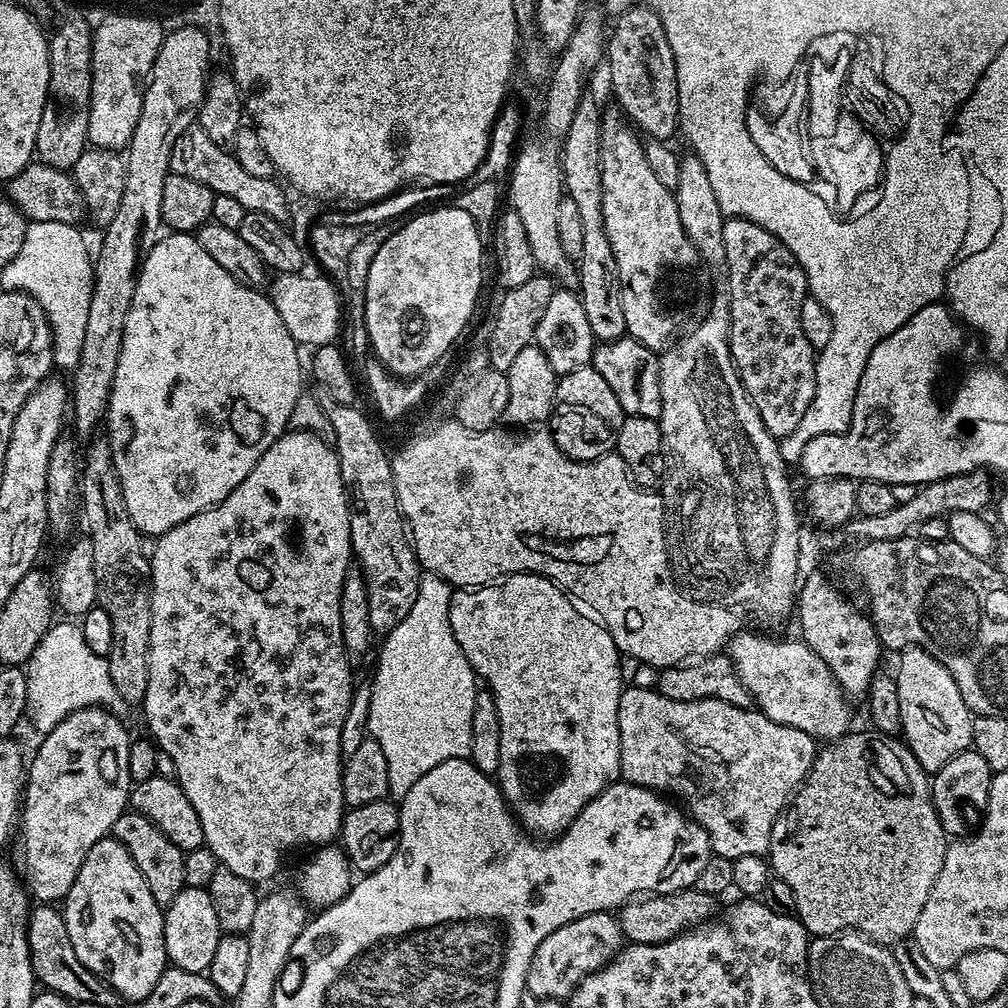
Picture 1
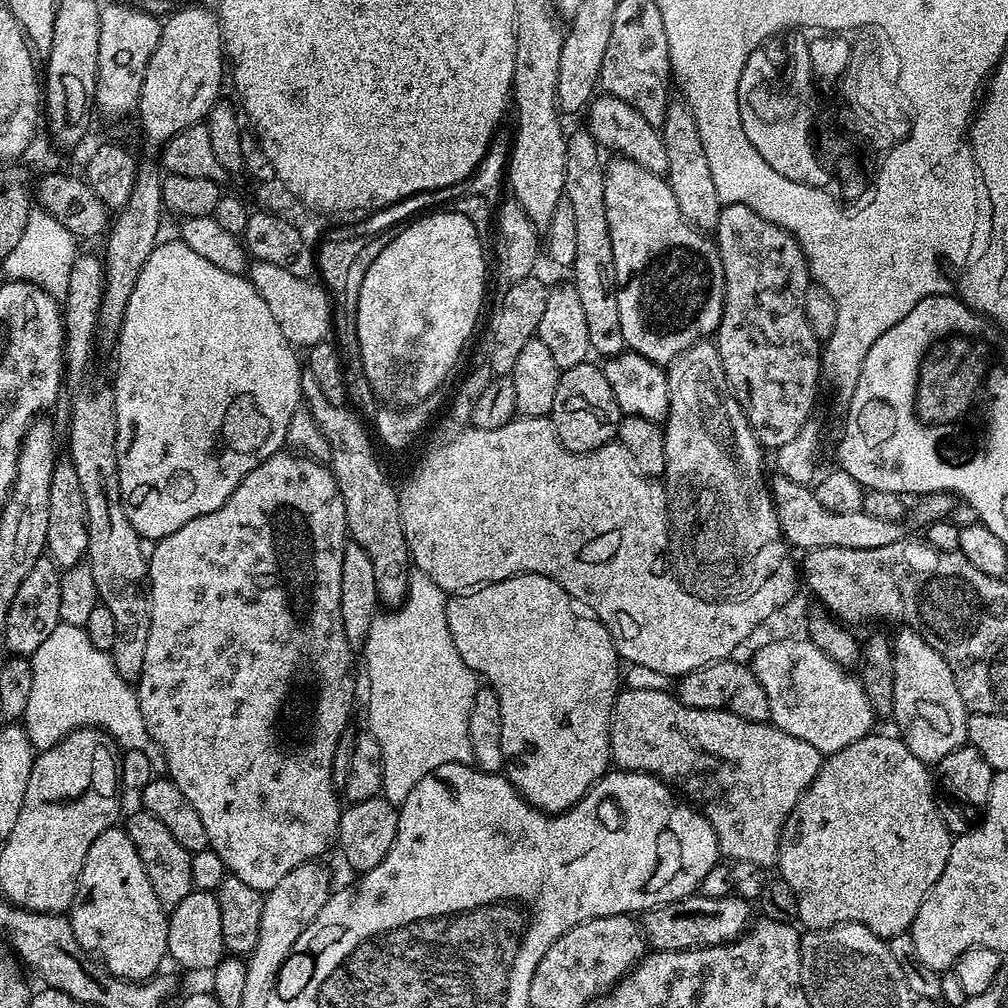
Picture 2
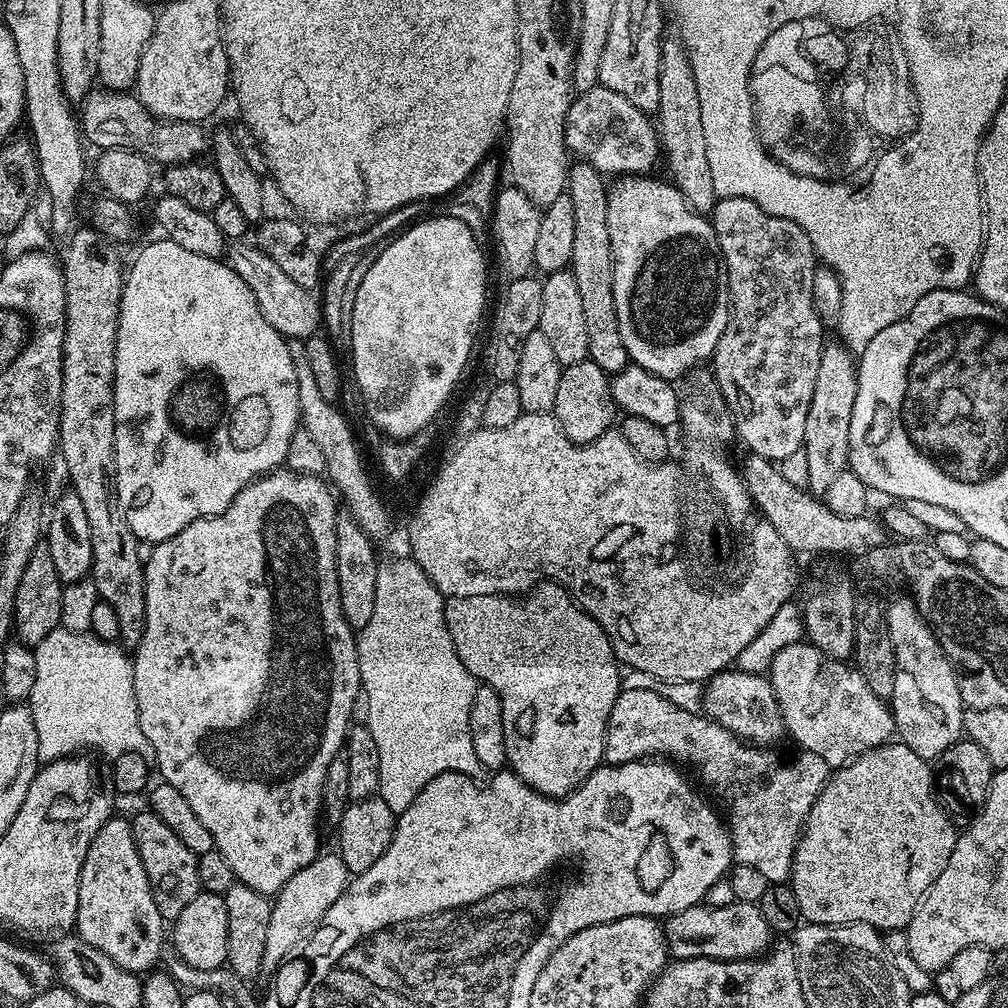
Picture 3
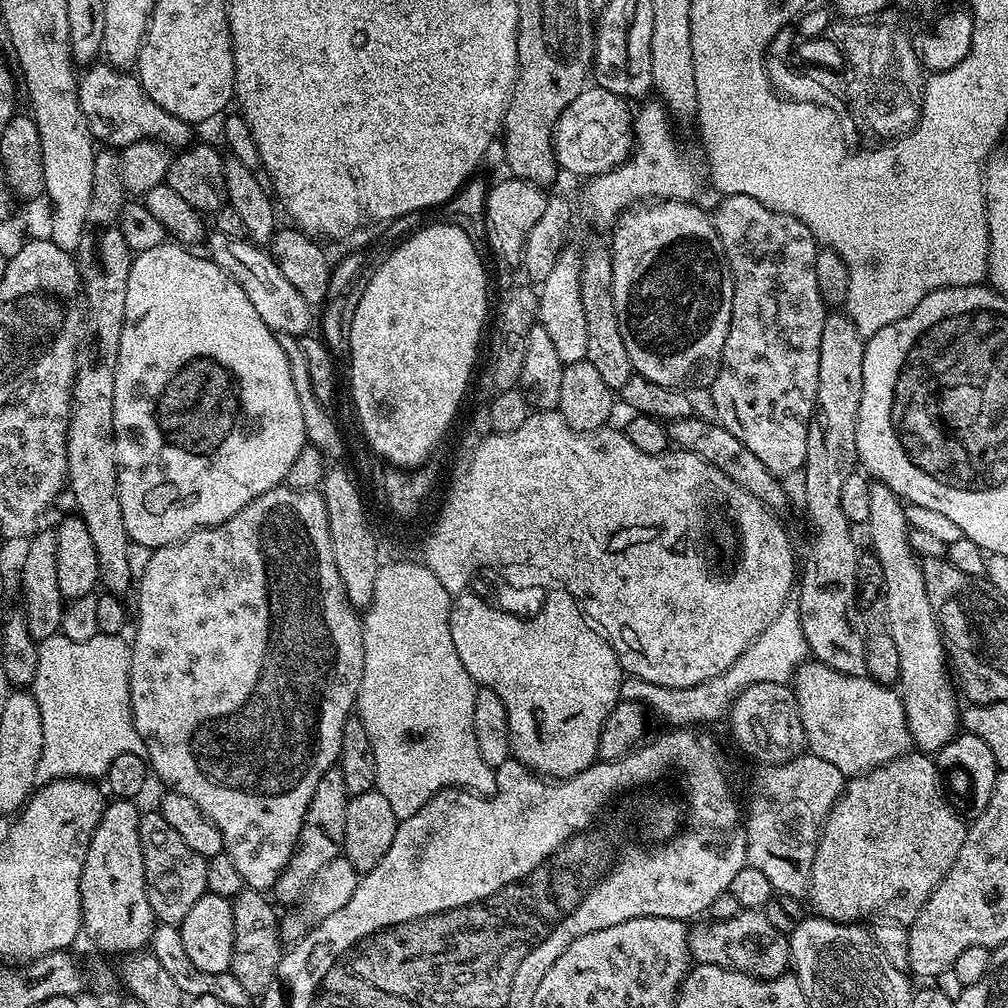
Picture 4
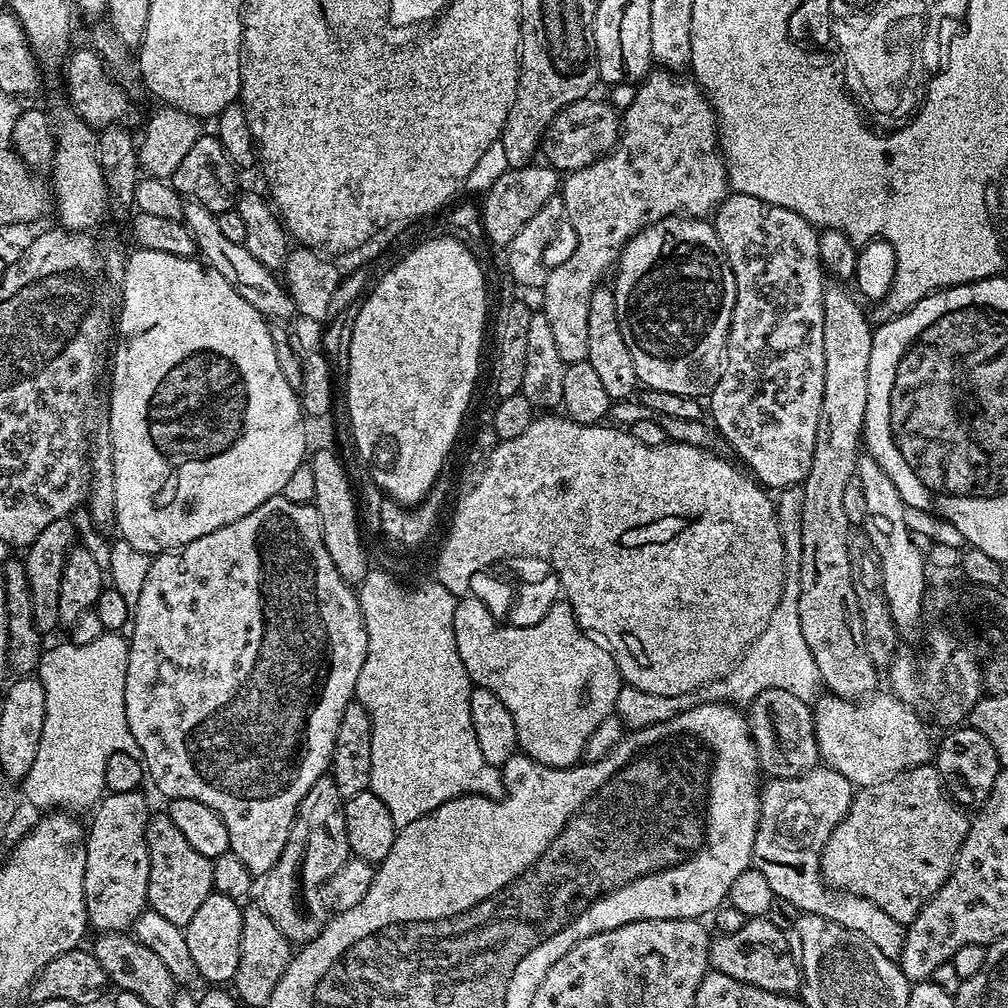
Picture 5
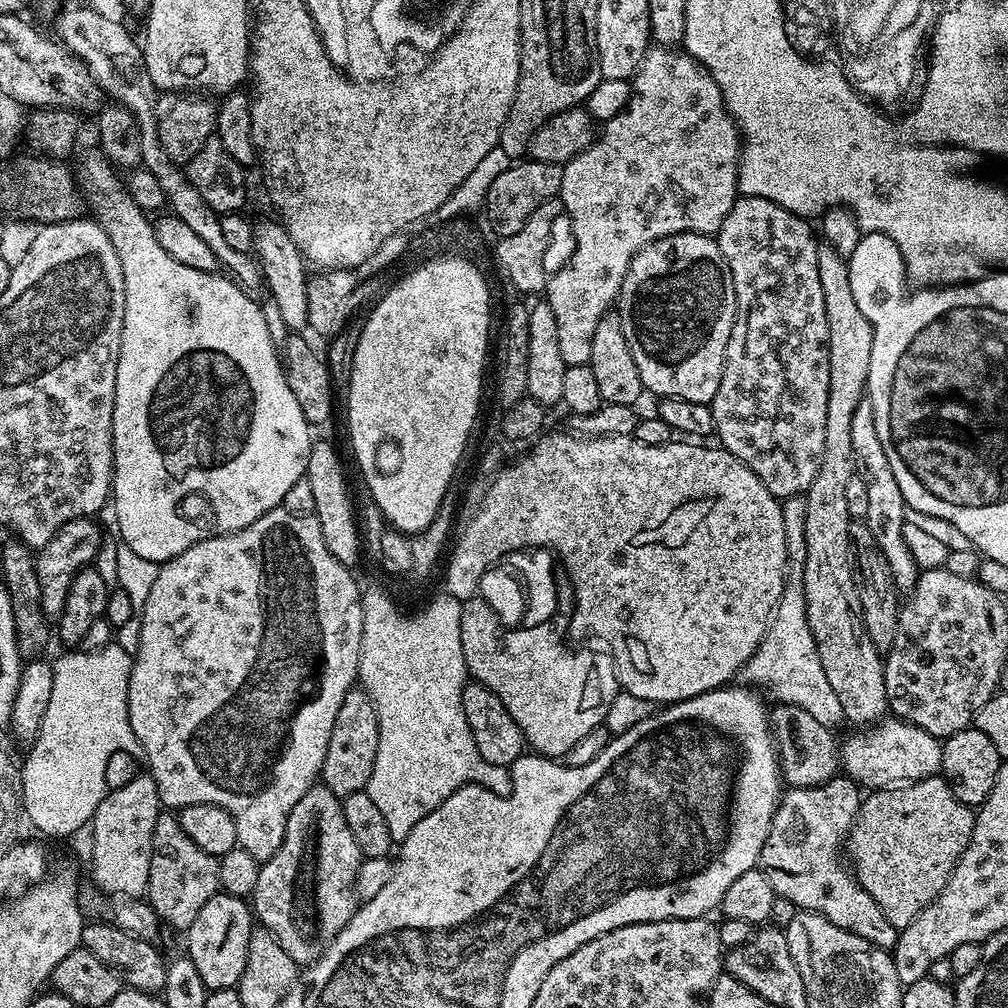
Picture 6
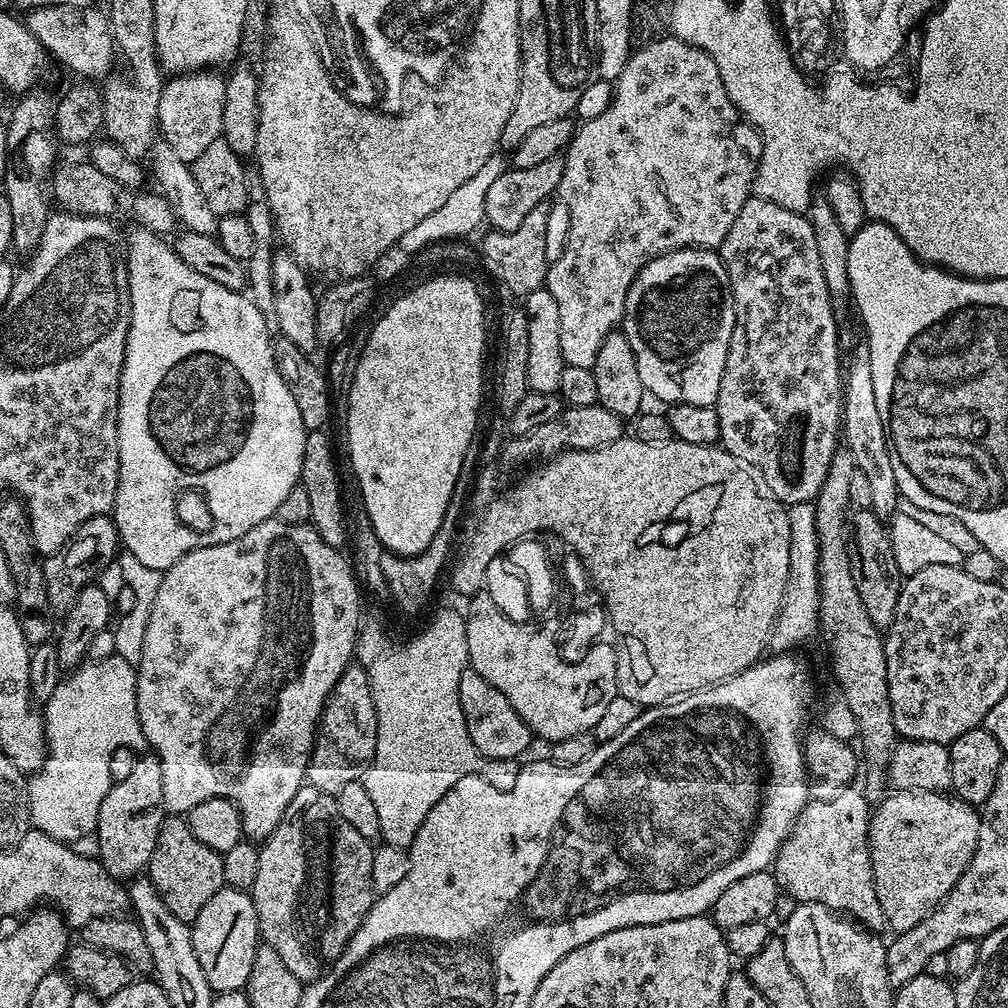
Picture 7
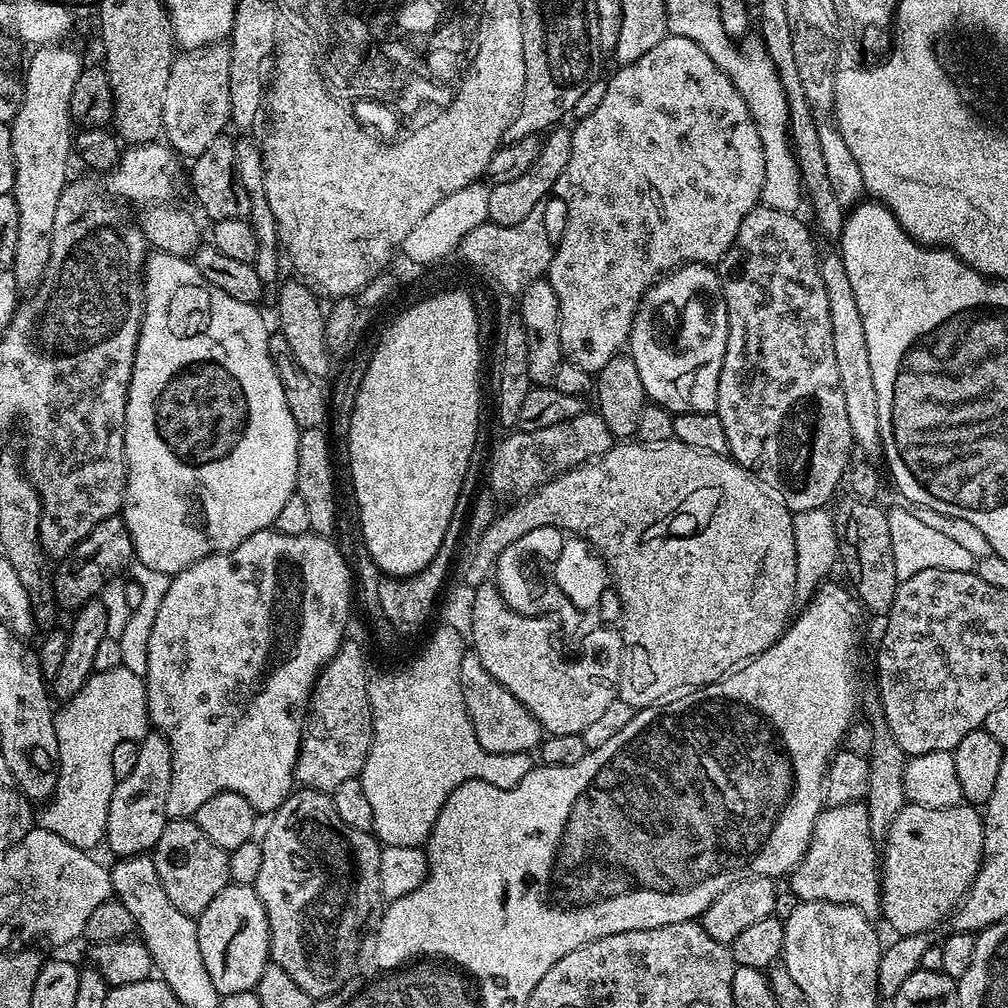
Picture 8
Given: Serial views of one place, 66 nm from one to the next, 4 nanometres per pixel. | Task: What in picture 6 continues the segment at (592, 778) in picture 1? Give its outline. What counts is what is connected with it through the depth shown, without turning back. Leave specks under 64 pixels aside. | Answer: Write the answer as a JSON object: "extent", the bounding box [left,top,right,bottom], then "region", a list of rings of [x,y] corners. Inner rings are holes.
{"extent":[460,598,617,758],"region":[[[481,598],[463,601],[460,609],[462,610],[462,618],[460,619],[462,658],[468,667],[469,677],[475,683],[486,686],[491,692],[498,694],[498,698],[502,698],[506,710],[510,710],[510,718],[514,718],[514,722],[518,722],[518,726],[522,730],[525,745],[533,753],[549,758],[563,758],[570,750],[570,746],[574,746],[574,742],[579,742],[583,736],[590,734],[590,730],[603,725],[606,710],[610,710],[610,702],[614,702],[617,692],[608,692],[608,690],[594,690],[592,692],[590,690],[590,692],[578,694],[578,692],[574,692],[572,674],[568,678],[568,672],[572,672],[572,670],[568,670],[570,664],[560,664],[560,668],[566,668],[566,670],[544,670],[544,668],[554,668],[554,666],[552,664],[530,664],[528,662],[530,656],[540,658],[540,648],[532,648],[532,646],[540,644],[542,638],[548,644],[548,660],[556,660],[556,656],[560,660],[570,658],[573,649],[569,645],[564,645],[564,640],[558,633],[545,630],[544,626],[502,628],[494,610]]]}

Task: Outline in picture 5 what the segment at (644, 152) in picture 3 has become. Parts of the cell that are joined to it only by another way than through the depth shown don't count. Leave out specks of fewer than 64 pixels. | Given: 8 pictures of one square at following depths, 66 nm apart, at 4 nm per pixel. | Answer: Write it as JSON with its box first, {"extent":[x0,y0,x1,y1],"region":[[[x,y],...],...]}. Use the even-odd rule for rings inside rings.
{"extent":[542,98,622,174],"region":[[[585,98],[575,100],[561,110],[544,132],[542,156],[551,167],[561,174],[576,172],[590,166],[601,156],[607,156],[616,147],[622,127],[621,117],[611,103]]]}

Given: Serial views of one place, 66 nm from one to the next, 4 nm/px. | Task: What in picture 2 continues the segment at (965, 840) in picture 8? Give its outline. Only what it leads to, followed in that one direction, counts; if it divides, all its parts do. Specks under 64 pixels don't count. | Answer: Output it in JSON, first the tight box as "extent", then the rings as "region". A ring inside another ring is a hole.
{"extent":[775,735,954,938],"region":[[[876,735],[864,736],[858,742],[831,753],[821,763],[814,782],[804,791],[802,798],[796,803],[796,809],[788,815],[788,820],[780,832],[780,853],[775,867],[780,868],[779,879],[787,882],[790,890],[794,890],[794,894],[798,894],[799,923],[805,924],[803,926],[805,929],[834,928],[837,924],[861,924],[881,938],[891,938],[908,932],[918,914],[918,906],[922,906],[926,894],[932,889],[934,882],[938,882],[942,870],[946,870],[946,858],[950,858],[950,846],[954,836],[938,814],[934,780],[930,775],[929,765],[923,764],[917,756],[910,754],[910,750],[904,745],[903,740],[895,735],[892,735],[893,737]]]}

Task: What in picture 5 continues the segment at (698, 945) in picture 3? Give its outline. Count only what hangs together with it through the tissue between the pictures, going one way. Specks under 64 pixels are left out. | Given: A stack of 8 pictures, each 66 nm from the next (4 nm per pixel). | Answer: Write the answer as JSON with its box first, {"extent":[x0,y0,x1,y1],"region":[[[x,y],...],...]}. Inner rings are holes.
{"extent":[708,916,800,994],"region":[[[763,916],[745,919],[734,934],[719,933],[708,945],[708,959],[715,971],[743,984],[753,984],[762,990],[796,994],[800,991],[800,966],[785,932]]]}

